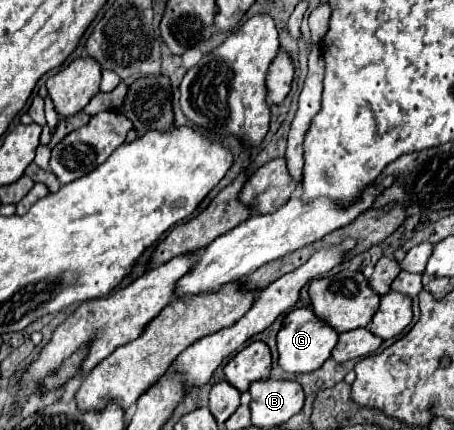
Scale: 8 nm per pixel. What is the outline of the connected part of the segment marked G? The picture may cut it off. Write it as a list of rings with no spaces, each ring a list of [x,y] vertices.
[[[301,307],[301,309],[293,309],[285,315],[283,325],[277,333],[277,349],[279,349],[279,365],[289,371],[289,373],[309,373],[319,369],[329,357],[333,347],[337,345],[337,331],[323,323],[311,307]]]

